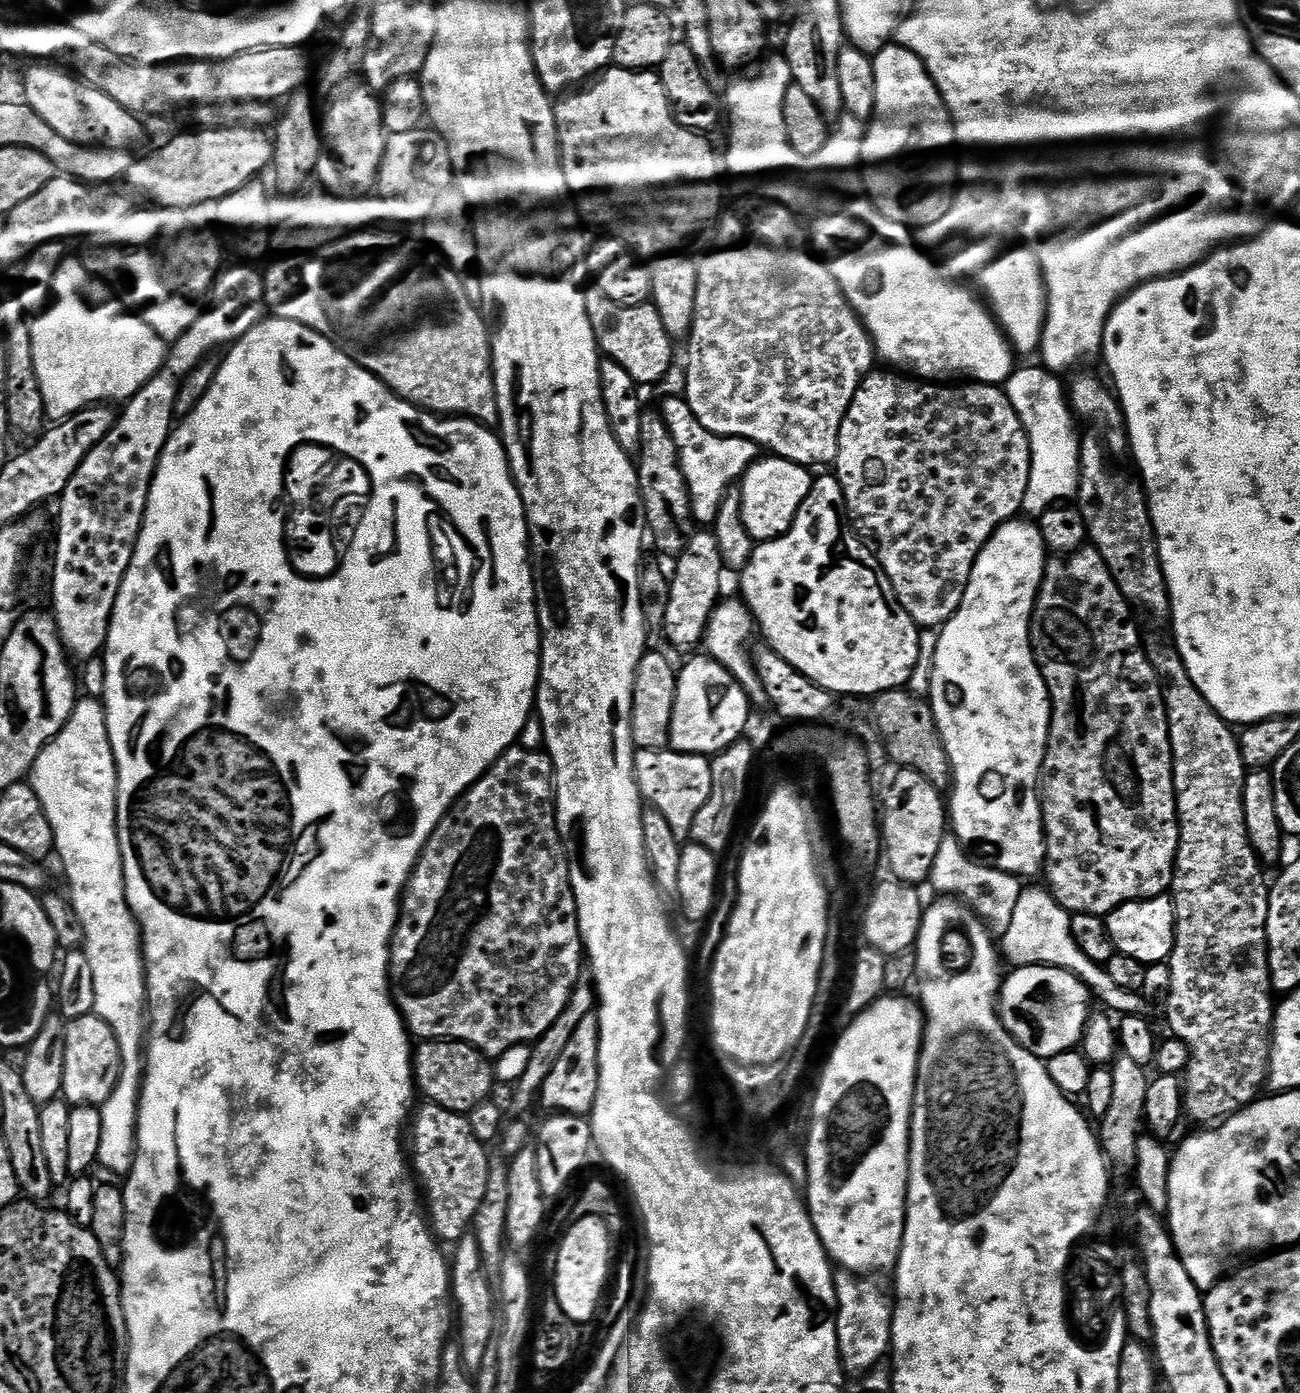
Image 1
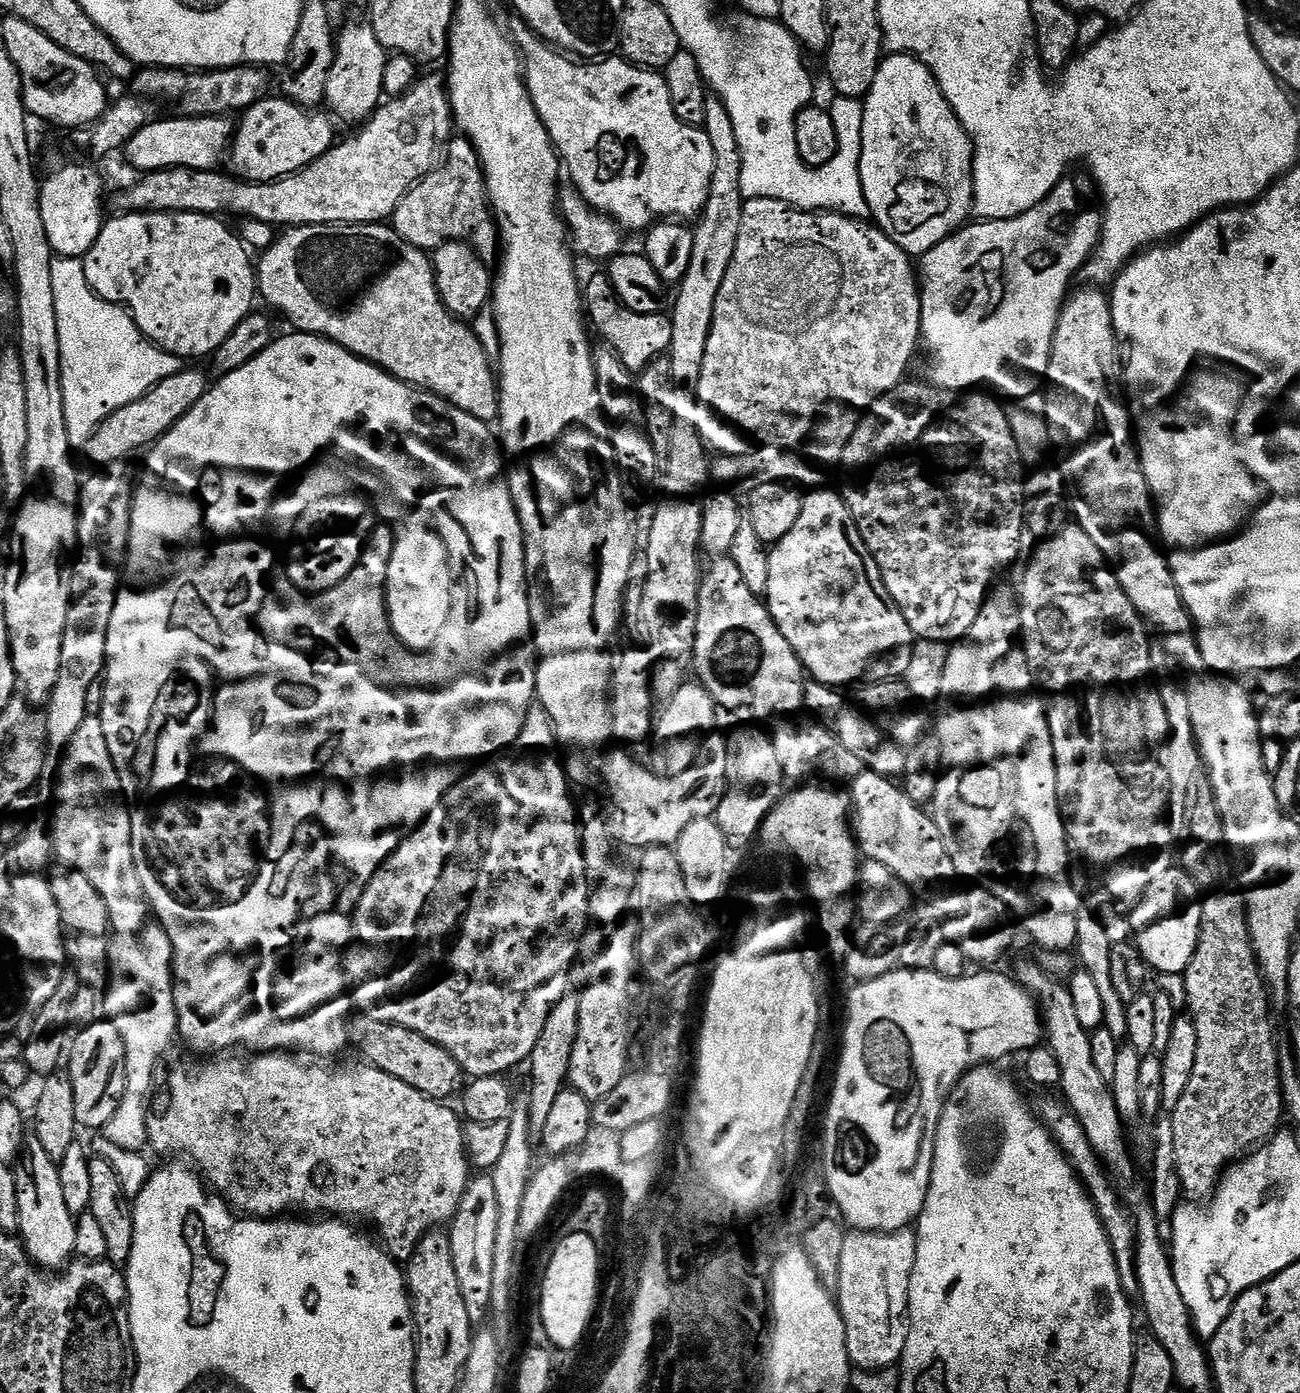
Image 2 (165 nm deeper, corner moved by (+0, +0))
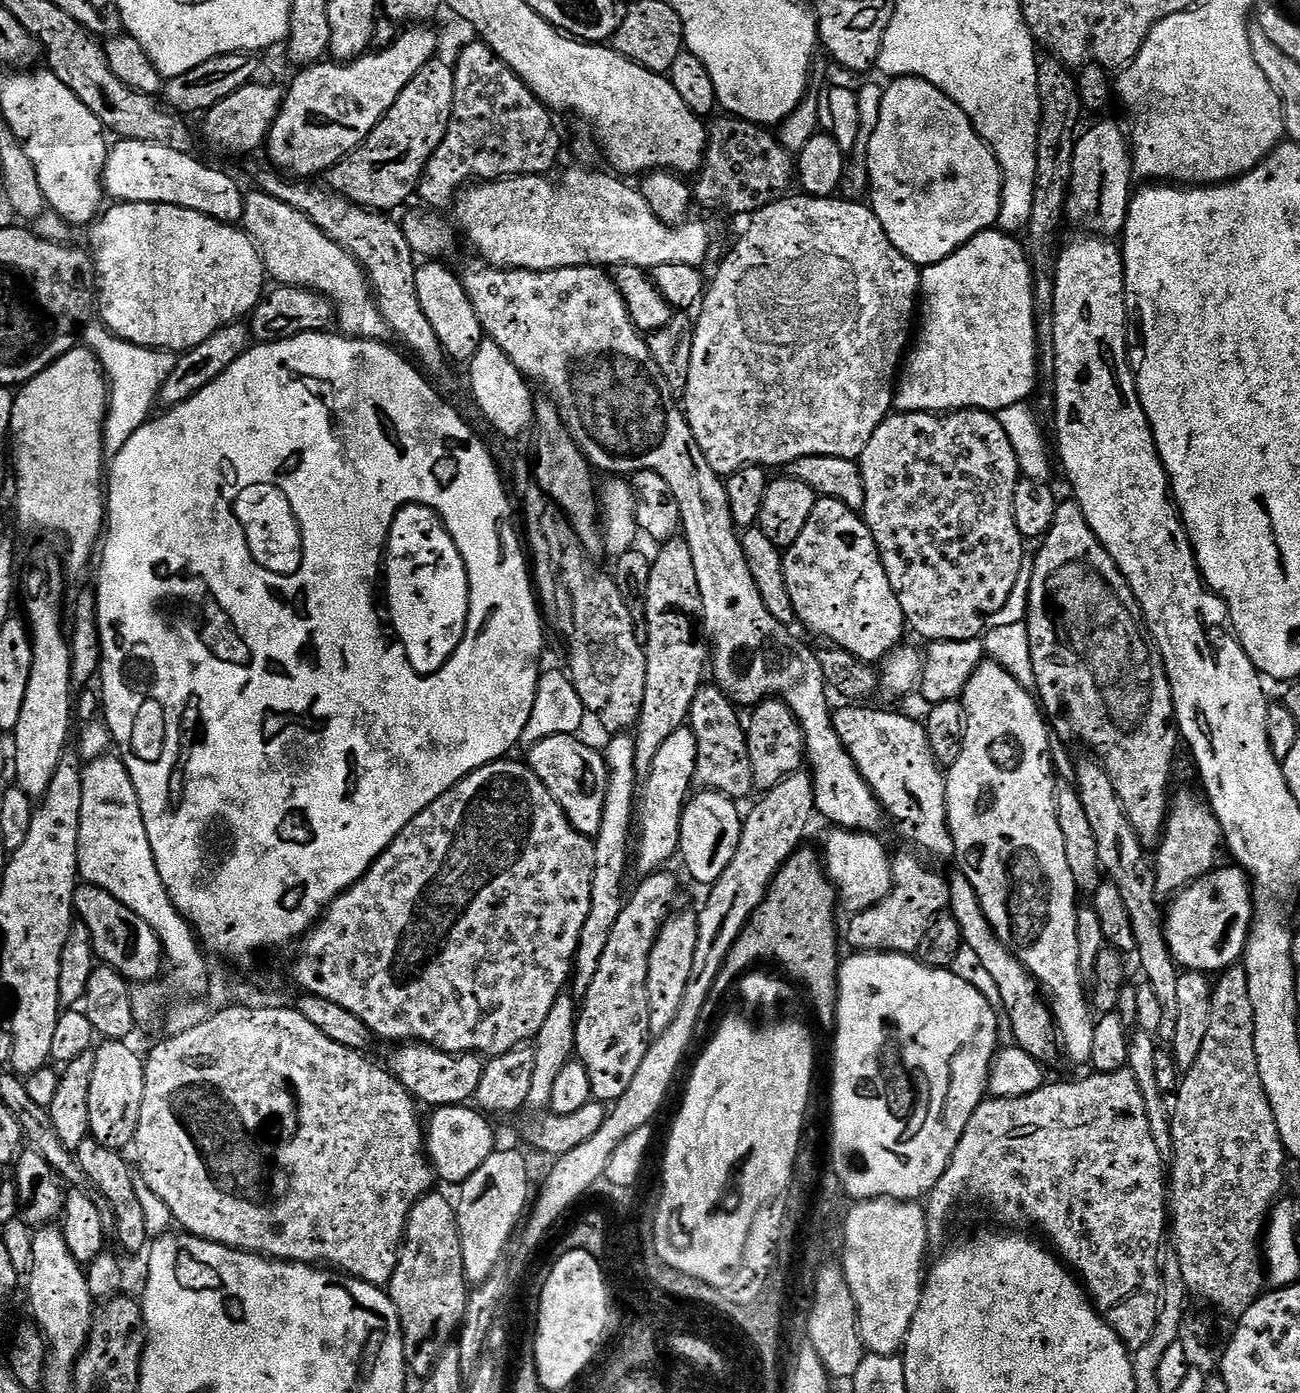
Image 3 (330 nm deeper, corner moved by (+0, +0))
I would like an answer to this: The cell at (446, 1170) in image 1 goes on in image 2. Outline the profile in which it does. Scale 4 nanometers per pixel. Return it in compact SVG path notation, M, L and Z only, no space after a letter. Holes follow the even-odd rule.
M284 1050L256 1055L220 1054L215 1058L205 1059L208 1061L197 1068L174 1069L168 1076L168 1089L165 1090L160 1105L157 1108L155 1105L154 1111L148 1117L148 1142L151 1151L156 1151L160 1156L172 1156L175 1152L189 1156L184 1158L195 1165L205 1185L225 1204L245 1217L280 1218L287 1213L284 1212L287 1208L305 1208L308 1211L305 1213L308 1214L323 1214L328 1218L343 1218L348 1222L369 1220L376 1227L375 1235L379 1243L393 1260L411 1260L425 1234L451 1225L458 1214L458 1208L462 1206L462 1198L470 1183L468 1147L464 1141L465 1121L458 1112L456 1117L455 1110L448 1108L452 1106L422 1094L422 1090L414 1090L414 1086L406 1086L406 1082L398 1082L398 1078L373 1068L367 1062L348 1064L335 1072L334 1069L323 1068L320 1064L303 1064L292 1056L295 1055Z

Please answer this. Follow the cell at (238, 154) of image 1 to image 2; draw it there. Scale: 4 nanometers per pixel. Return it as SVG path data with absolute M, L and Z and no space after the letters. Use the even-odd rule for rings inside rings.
M269 95L267 98L258 101L257 104L250 105L235 125L235 136L232 137L226 160L227 163L232 163L233 169L231 168L231 171L239 179L250 182L280 180L286 174L294 174L310 162L322 158L322 154L329 152L333 144L337 143L338 136L336 136L335 128L337 125L327 111L303 108L295 104L293 100L285 100L283 95L275 95Z

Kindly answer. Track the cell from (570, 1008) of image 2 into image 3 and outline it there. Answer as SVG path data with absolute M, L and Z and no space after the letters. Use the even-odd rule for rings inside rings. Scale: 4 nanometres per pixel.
M616 734L611 737L608 748L603 749L608 762L608 786L606 802L602 812L602 826L594 837L594 886L590 886L590 914L586 914L586 923L582 925L582 934L578 938L578 950L574 975L570 980L570 992L573 997L583 998L598 974L602 954L606 951L606 942L610 942L610 933L618 923L618 914L622 914L626 899L624 878L630 872L630 844L628 838L634 834L634 817L638 812L638 781L634 770L636 738L632 734Z

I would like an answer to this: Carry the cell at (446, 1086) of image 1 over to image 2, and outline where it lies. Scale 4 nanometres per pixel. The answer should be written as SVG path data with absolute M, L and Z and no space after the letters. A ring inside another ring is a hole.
M357 1015L350 1024L350 1044L361 1052L363 1059L373 1068L382 1070L414 1090L422 1090L430 1098L441 1102L451 1101L451 1096L459 1097L466 1084L466 1073L456 1064L456 1059L442 1046L414 1034L402 1026L383 1024L369 1016Z

